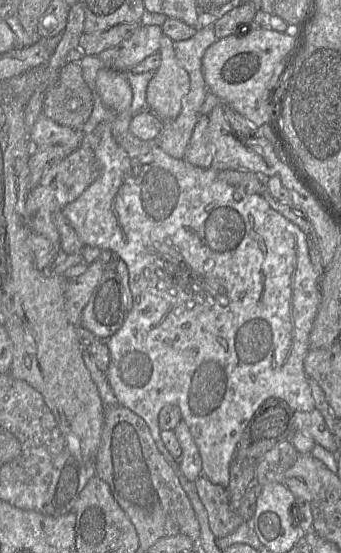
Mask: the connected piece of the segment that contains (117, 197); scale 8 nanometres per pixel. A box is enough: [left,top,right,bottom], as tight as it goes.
[62,26,320,488]

